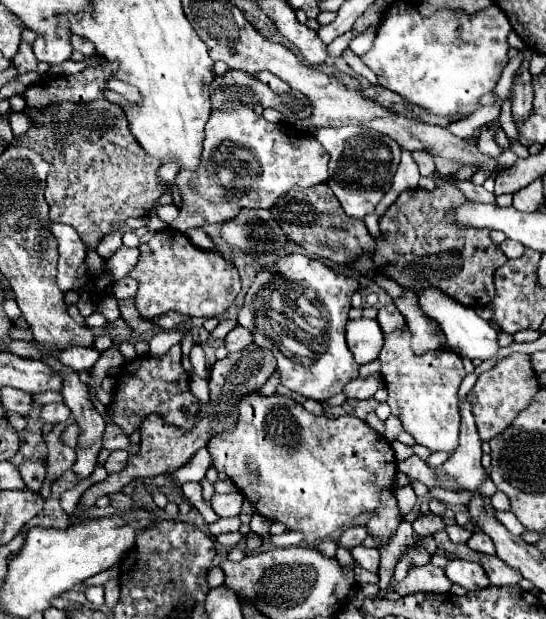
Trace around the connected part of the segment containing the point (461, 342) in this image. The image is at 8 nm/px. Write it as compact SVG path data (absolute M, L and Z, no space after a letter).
M433 288L423 290L423 292L419 294L419 304L421 304L423 312L425 312L427 316L431 316L431 318L443 328L443 332L445 332L445 336L447 336L447 342L449 342L449 348L451 348L453 352L457 352L461 358L485 362L485 360L493 360L493 358L497 356L497 352L499 352L499 348L501 348L501 346L499 346L499 332L491 326L489 320L479 318L473 308L455 302L455 300L449 298L447 294L443 294L443 292L439 292L439 290L433 290Z

